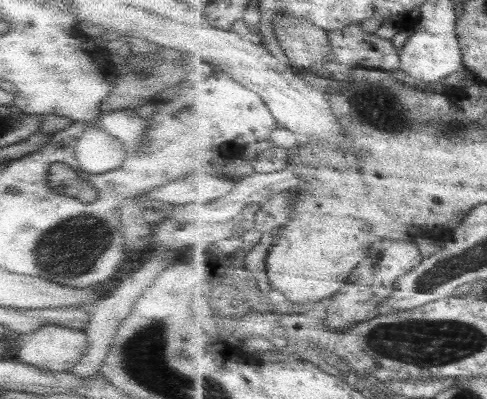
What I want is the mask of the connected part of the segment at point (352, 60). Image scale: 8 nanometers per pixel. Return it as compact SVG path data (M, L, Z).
M361 24L349 25L341 30L329 33L330 57L324 64L324 68L331 72L335 80L341 80L341 76L355 68L383 68L383 70L401 69L400 49L393 46L391 39L379 38L377 34L366 32Z

